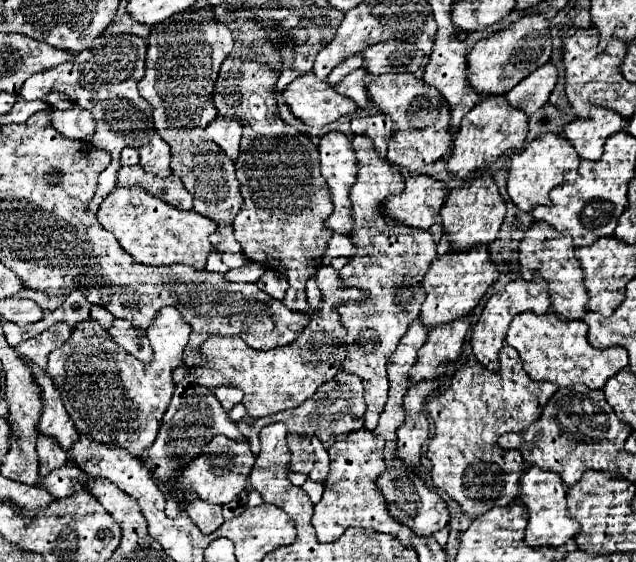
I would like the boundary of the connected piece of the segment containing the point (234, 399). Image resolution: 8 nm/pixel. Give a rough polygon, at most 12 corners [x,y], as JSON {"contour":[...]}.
{"contour":[[220,385],[214,395],[226,411],[242,401],[238,387]]}

